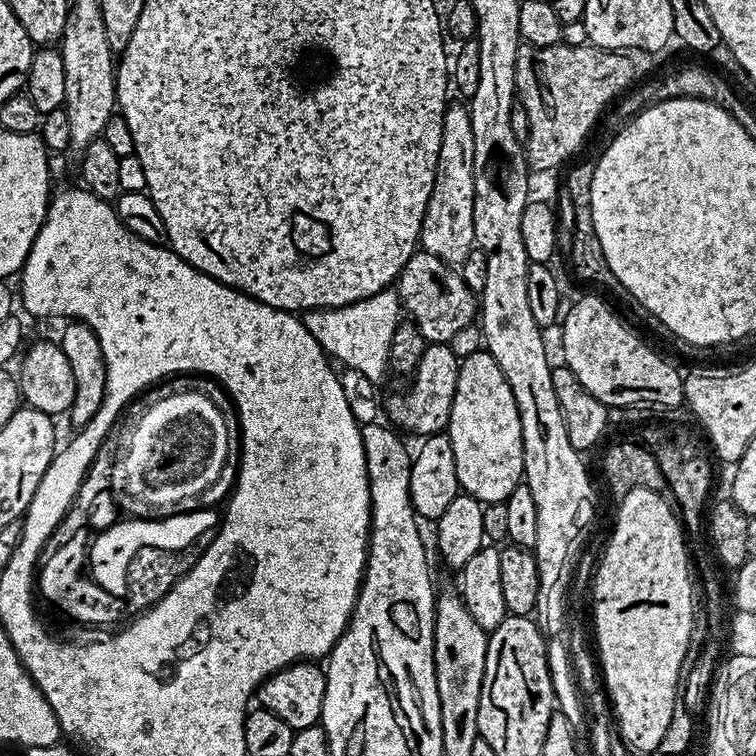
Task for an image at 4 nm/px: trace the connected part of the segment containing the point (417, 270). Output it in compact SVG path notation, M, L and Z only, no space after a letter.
M417 250L406 262L394 285L400 296L403 311L407 313L428 344L448 344L467 324L473 323L478 316L477 293L466 286L459 271L453 265L434 258L434 254Z

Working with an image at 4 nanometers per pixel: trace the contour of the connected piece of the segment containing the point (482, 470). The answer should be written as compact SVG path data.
M481 350L463 357L460 360L460 373L458 374L458 386L454 390L454 402L450 410L450 418L448 419L448 427L446 434L450 438L450 446L454 446L454 466L458 470L458 482L460 483L461 493L465 496L473 496L475 500L487 506L490 504L502 504L507 501L508 495L514 491L524 478L524 447L522 446L522 422L518 418L518 406L514 402L514 394L510 390L510 386L506 382L506 378L502 374L502 370L498 366L498 362L494 362L494 358L487 352Z

